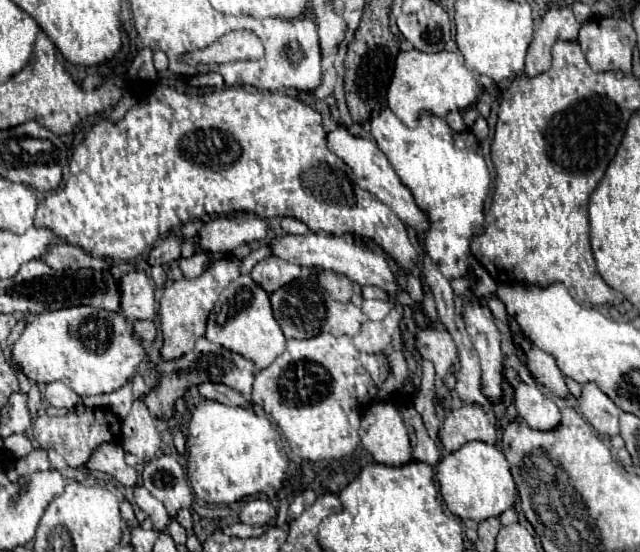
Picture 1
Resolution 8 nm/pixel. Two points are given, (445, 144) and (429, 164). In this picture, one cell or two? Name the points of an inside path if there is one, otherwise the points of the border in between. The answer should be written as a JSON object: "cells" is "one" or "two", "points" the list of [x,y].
{"cells":"one","points":[[438,152]]}

